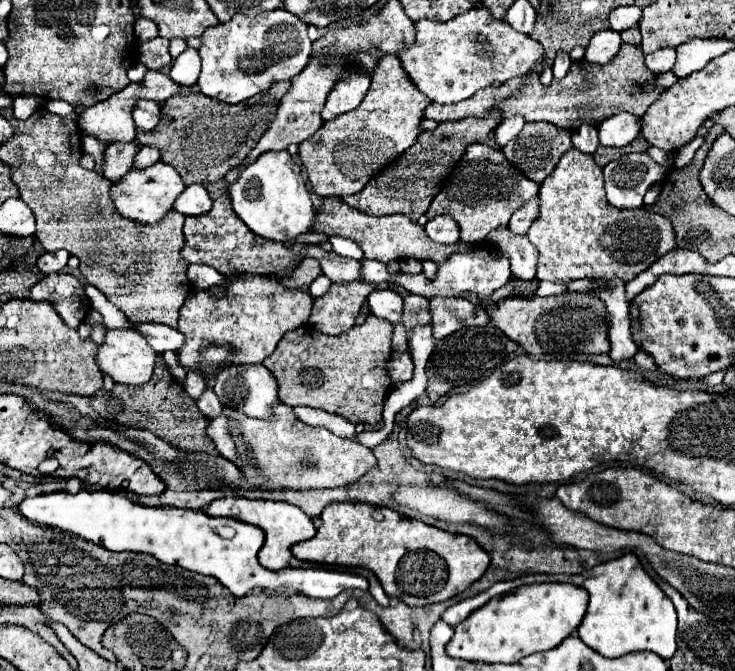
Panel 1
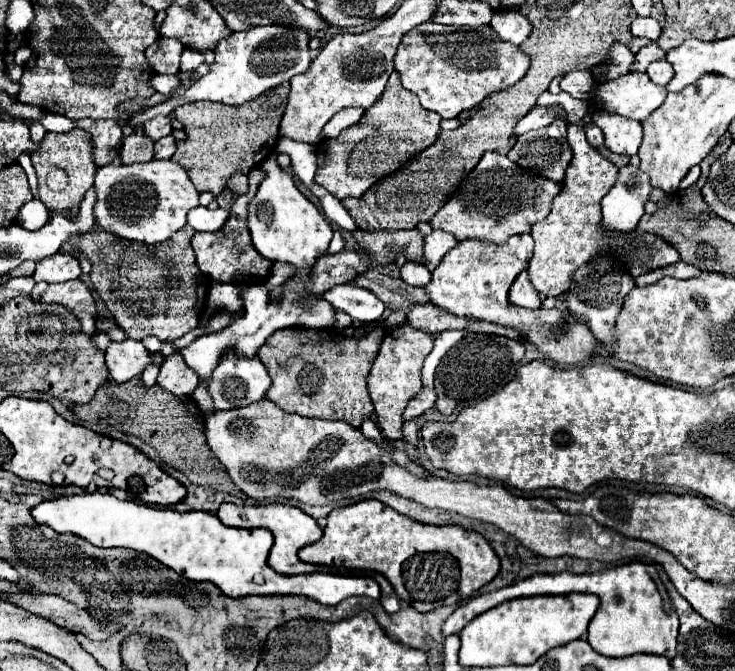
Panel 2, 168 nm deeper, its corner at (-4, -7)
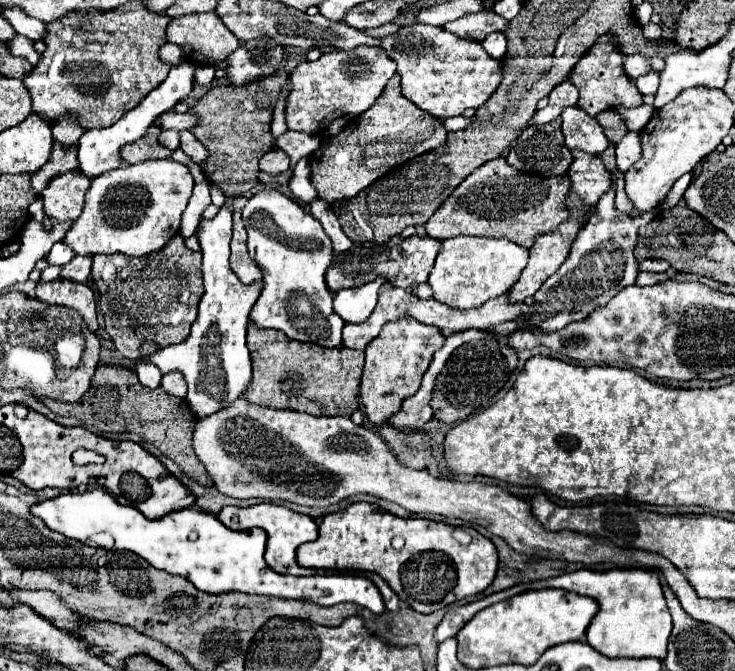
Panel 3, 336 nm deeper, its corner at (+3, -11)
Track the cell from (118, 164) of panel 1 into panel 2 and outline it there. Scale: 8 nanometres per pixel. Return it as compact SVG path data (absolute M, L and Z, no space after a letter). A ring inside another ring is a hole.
M134 131L134 133L126 135L122 141L120 161L124 165L148 163L148 161L152 161L152 149L154 149L154 141L150 141L142 131Z

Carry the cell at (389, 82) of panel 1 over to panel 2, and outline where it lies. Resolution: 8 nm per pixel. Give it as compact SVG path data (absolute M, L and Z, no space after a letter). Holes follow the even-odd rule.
M394 71L378 103L368 107L356 125L344 129L334 139L322 139L316 145L318 171L314 181L330 191L336 199L362 197L376 181L394 173L414 155L430 147L436 141L438 133L440 115L424 111L416 95L402 87L400 73Z

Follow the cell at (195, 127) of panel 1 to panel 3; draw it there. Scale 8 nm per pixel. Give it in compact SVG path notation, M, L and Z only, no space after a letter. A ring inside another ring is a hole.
M281 67L277 69L277 73L257 83L249 83L245 87L217 85L209 89L193 107L193 111L201 113L201 123L193 129L193 135L209 151L209 159L203 167L203 173L211 177L209 183L219 187L227 197L231 195L239 197L247 191L253 191L259 185L259 179L257 179L259 159L273 149L273 137L271 137L269 125L271 125L271 115L273 115L273 107L277 103L279 91L287 79L289 75Z

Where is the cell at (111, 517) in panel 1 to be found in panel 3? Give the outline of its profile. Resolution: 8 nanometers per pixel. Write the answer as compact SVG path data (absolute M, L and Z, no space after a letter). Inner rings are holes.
M97 487L81 495L65 493L55 499L35 503L31 507L31 513L41 517L49 529L63 533L69 539L77 539L89 547L137 553L147 563L153 563L155 569L167 571L171 575L181 575L205 593L241 591L249 595L303 599L323 607L349 601L367 607L375 615L385 613L381 593L371 579L361 575L293 577L275 573L267 567L263 559L263 549L267 541L265 531L233 531L225 527L215 515L199 509L177 509L159 519L147 519L139 509L119 505L107 489Z

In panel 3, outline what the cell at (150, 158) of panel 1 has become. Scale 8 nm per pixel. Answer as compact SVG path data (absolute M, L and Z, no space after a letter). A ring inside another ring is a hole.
M165 129L165 131L161 131L159 139L161 139L161 145L163 145L163 147L169 147L171 151L175 151L175 149L179 147L179 131L175 131L175 129Z

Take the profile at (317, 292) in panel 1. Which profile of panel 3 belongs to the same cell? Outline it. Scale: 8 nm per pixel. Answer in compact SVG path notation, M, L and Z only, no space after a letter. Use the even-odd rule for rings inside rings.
M367 283L355 289L341 289L335 293L335 311L347 323L363 323L377 305L377 291L379 287L375 283Z

